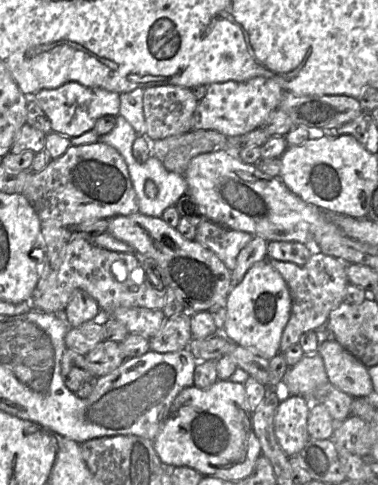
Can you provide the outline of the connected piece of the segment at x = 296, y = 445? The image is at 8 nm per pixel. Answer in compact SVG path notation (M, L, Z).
M298 395L281 400L274 415L274 433L278 444L288 456L297 455L310 438L307 418L311 403Z

